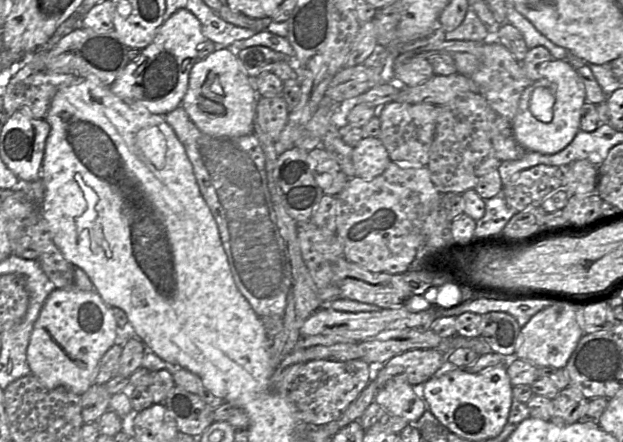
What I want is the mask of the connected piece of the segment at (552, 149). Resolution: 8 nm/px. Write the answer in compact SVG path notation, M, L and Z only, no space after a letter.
M551 60L541 66L539 79L522 93L512 129L517 142L527 151L553 155L566 148L580 131L585 87L566 60Z

